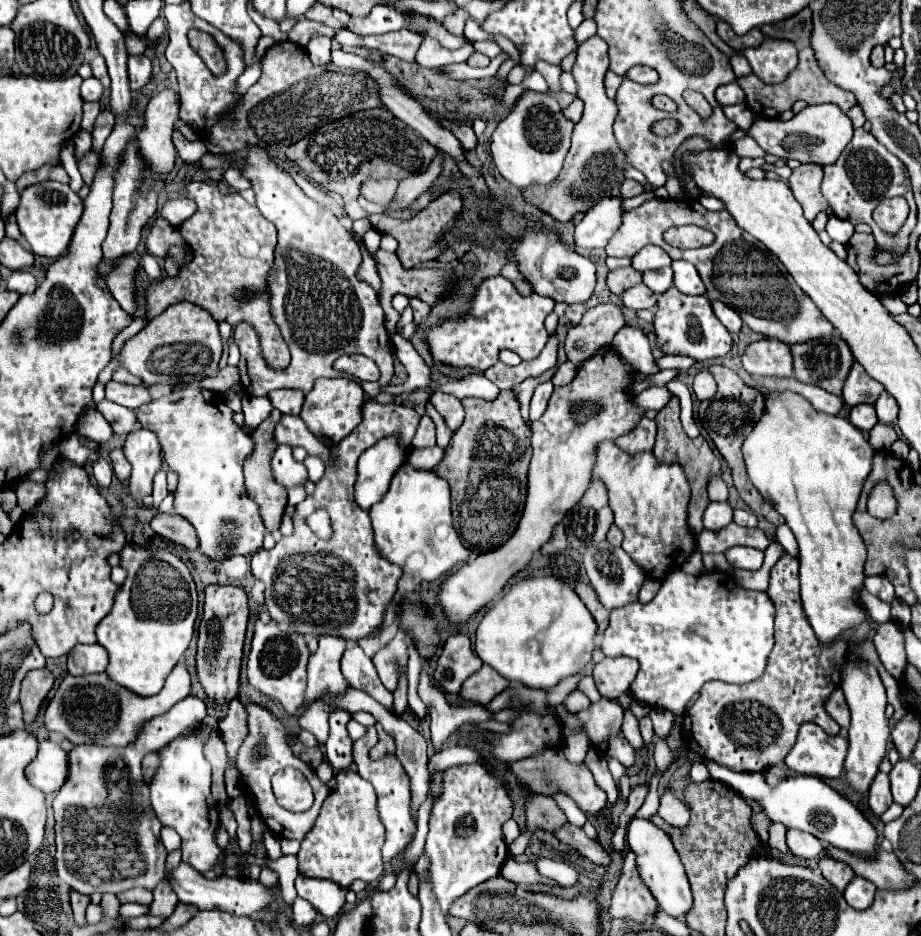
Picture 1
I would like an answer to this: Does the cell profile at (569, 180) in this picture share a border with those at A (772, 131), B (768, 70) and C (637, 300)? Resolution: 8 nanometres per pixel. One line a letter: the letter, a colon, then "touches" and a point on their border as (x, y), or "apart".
A: apart
B: apart
C: apart

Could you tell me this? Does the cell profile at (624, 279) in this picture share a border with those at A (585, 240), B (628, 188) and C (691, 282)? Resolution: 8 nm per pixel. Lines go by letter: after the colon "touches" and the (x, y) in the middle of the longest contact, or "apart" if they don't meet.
A: apart
B: apart
C: apart

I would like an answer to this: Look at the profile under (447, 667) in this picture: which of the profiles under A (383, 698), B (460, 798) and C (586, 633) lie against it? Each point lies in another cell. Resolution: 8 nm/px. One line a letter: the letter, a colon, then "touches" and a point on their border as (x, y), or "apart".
A: apart
B: apart
C: touches (476, 654)

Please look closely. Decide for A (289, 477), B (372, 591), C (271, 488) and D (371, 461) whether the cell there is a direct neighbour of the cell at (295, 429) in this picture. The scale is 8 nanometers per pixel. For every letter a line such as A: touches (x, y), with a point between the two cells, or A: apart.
A: touches (285, 444)
B: touches (329, 456)
C: touches (274, 428)
D: apart

